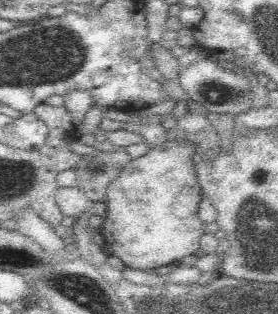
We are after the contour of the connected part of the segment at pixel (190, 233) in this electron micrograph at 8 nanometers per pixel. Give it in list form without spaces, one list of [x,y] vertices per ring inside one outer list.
[[[183,137],[180,141],[165,139],[161,145],[149,148],[142,157],[132,159],[109,184],[105,194],[107,212],[98,231],[105,242],[105,252],[119,257],[131,269],[157,269],[177,259],[198,254],[205,227],[197,217],[201,201],[201,186],[197,183],[195,149],[201,144],[197,139]]]

